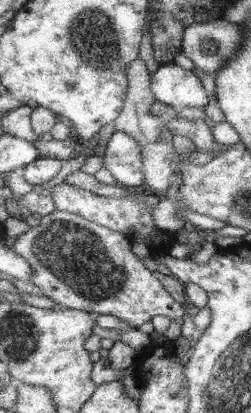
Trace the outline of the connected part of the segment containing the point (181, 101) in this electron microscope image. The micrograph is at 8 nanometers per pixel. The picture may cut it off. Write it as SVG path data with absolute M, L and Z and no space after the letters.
M173 62L159 66L151 81L151 89L157 100L177 109L203 109L211 103L202 80L194 71Z

